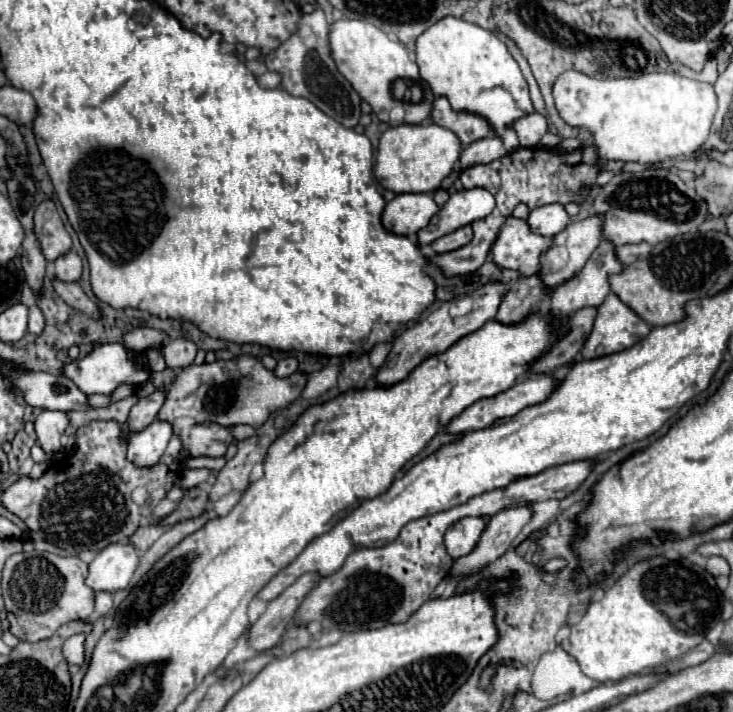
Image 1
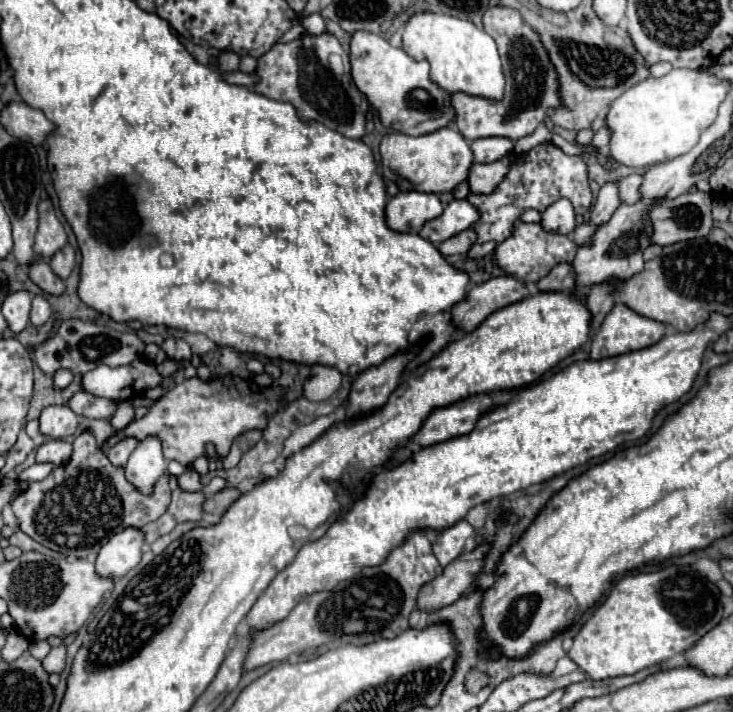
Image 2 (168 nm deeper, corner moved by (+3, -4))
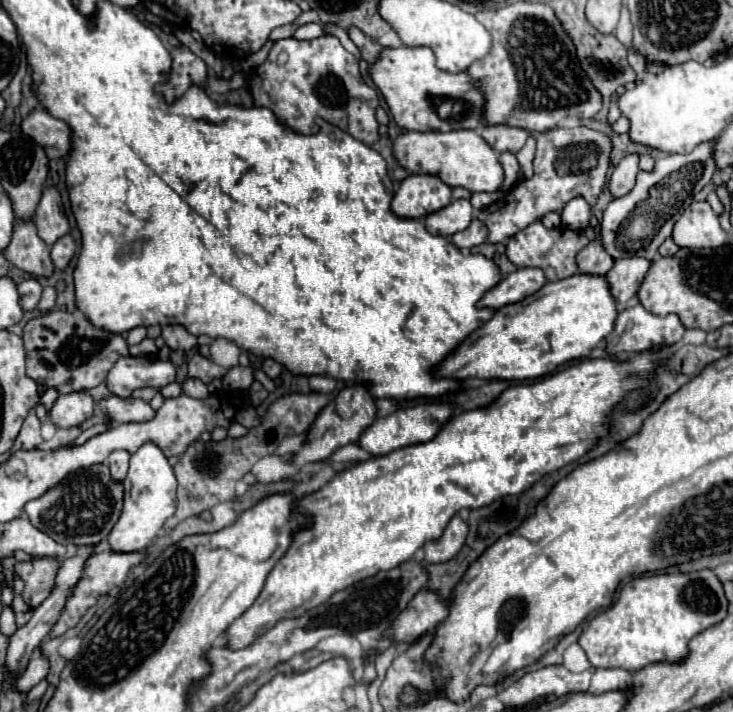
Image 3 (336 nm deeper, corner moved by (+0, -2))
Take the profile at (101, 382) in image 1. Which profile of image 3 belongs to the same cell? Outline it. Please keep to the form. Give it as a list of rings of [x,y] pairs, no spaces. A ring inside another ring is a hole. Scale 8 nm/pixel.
[[[157,356],[119,358],[109,372],[107,386],[113,394],[127,398],[135,388],[151,386],[155,390],[175,382],[175,366]]]

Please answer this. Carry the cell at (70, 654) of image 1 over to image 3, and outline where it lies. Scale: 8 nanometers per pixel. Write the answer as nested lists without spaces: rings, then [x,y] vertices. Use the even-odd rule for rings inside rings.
[[[35,652],[29,666],[27,666],[27,670],[25,670],[25,674],[21,674],[21,678],[15,684],[17,690],[21,694],[29,692],[33,686],[37,686],[47,676],[47,672],[49,672],[49,662],[39,652]]]

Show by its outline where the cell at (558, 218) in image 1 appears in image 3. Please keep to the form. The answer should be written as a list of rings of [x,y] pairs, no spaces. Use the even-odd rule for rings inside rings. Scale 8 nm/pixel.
[[[573,198],[561,210],[563,226],[573,230],[585,230],[589,226],[589,218],[591,218],[591,204],[585,198]]]

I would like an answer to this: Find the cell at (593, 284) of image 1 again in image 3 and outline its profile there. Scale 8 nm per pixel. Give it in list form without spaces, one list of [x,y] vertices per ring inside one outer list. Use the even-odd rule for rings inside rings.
[[[713,142],[697,146],[689,154],[669,154],[659,158],[651,172],[639,172],[635,188],[625,196],[615,198],[603,214],[601,240],[605,250],[613,258],[645,256],[653,260],[657,248],[673,232],[675,214],[679,216],[683,208],[691,204],[691,192],[699,192],[707,180],[711,182],[711,174],[715,172],[711,152]]]

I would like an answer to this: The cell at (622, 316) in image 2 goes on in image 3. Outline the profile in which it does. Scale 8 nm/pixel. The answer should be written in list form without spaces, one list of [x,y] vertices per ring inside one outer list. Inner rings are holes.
[[[641,304],[621,310],[615,322],[615,330],[613,334],[607,338],[609,340],[609,354],[637,354],[637,352],[645,352],[651,350],[653,346],[673,346],[677,344],[685,334],[685,326],[681,324],[681,320],[677,318],[677,314],[667,314],[667,316],[655,316],[651,312],[647,312]]]

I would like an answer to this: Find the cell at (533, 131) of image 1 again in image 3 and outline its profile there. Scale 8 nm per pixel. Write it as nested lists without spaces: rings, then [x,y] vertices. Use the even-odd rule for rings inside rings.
[[[515,2],[497,10],[477,12],[477,20],[489,30],[493,38],[491,52],[485,58],[475,60],[467,68],[469,76],[473,76],[477,84],[485,90],[485,124],[509,124],[509,126],[525,128],[527,132],[545,132],[545,130],[555,128],[567,116],[569,118],[573,116],[593,118],[601,110],[603,106],[601,94],[593,86],[585,70],[581,68],[577,50],[549,4]]]

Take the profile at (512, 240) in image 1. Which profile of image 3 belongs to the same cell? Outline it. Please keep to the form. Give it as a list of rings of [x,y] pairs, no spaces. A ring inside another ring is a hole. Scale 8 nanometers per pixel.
[[[541,220],[529,224],[527,228],[519,230],[509,242],[507,242],[507,258],[523,268],[523,266],[533,266],[541,268],[547,276],[547,280],[563,280],[567,276],[577,274],[577,254],[589,244],[585,232],[575,232],[569,228],[545,228]]]

